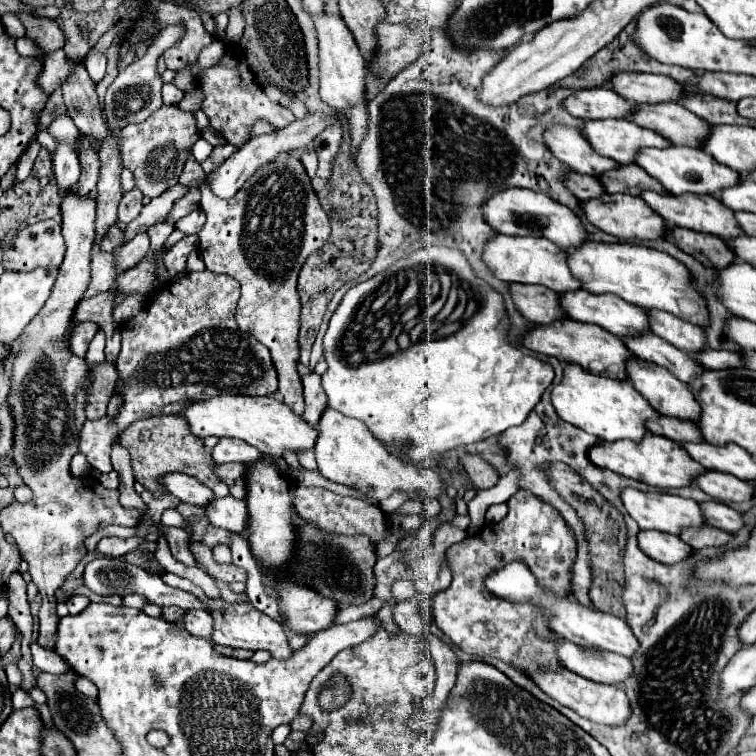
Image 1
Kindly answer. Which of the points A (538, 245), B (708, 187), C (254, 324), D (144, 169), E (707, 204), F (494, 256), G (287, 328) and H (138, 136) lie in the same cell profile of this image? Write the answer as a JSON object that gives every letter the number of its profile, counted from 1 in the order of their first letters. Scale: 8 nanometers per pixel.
{"A":1,"B":2,"C":3,"D":4,"E":5,"F":1,"G":3,"H":4}

